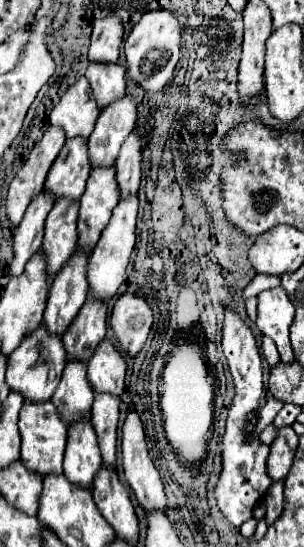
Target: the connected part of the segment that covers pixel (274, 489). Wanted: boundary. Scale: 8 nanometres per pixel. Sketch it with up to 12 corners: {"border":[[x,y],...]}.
{"border":[[284,480],[274,482],[266,496],[266,520],[272,524],[282,514]]}

